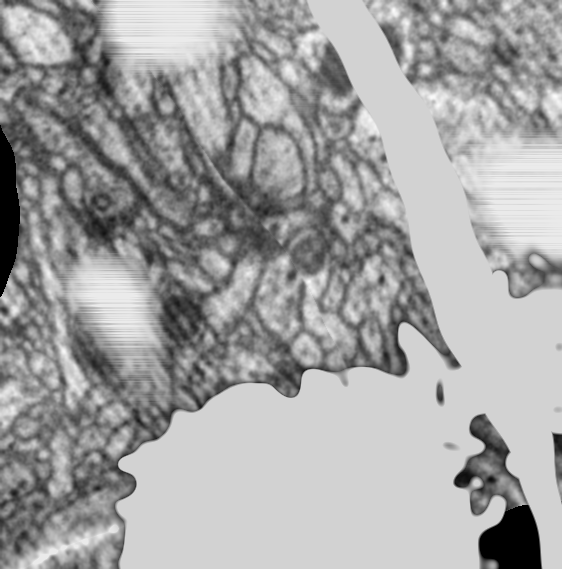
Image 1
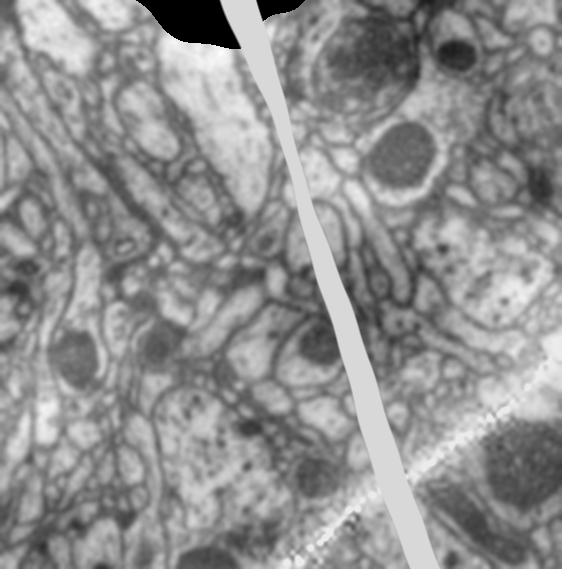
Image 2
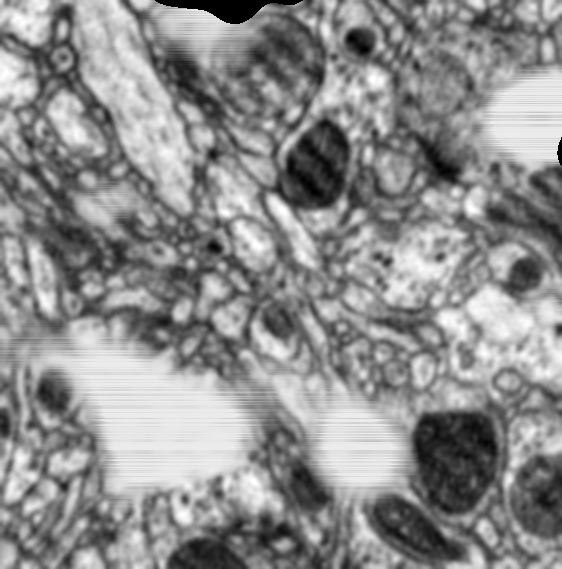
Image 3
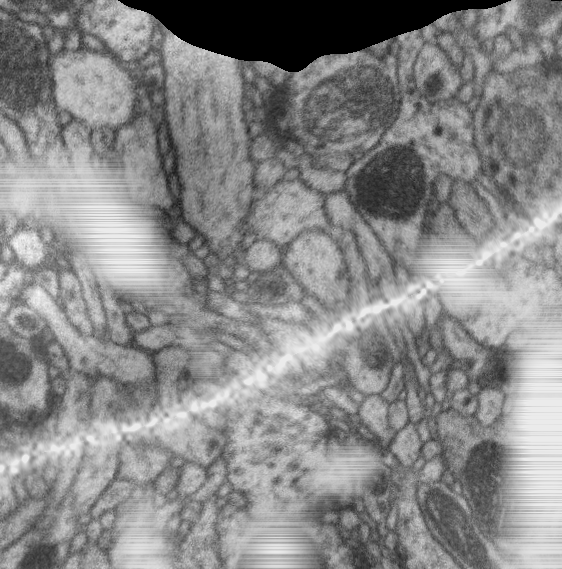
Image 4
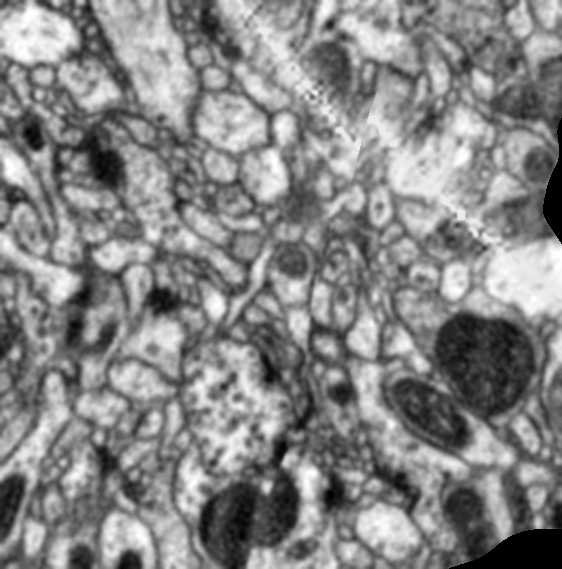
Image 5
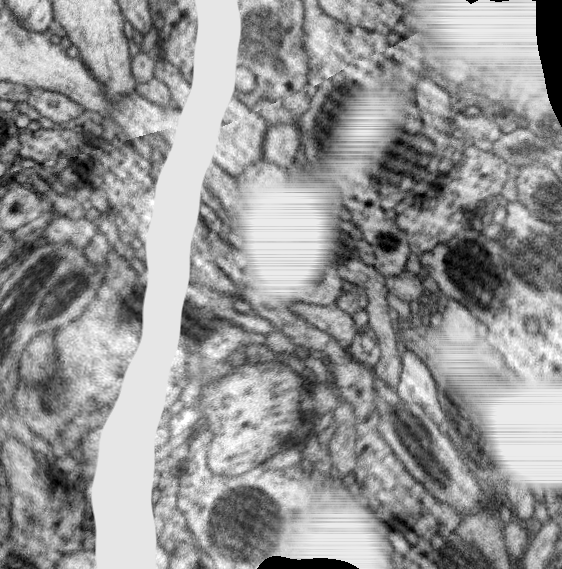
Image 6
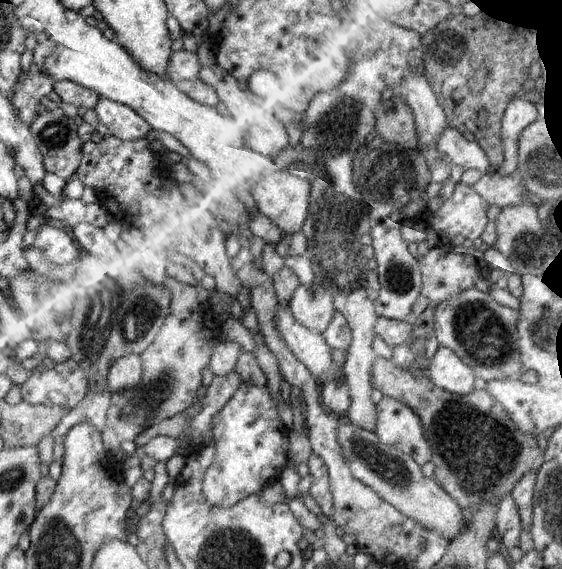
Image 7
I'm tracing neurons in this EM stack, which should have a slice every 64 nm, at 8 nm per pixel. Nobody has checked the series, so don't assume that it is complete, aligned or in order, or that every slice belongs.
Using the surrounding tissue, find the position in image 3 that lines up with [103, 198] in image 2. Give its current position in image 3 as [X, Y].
[41, 207]

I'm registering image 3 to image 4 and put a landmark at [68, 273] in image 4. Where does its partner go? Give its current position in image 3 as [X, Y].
[14, 240]

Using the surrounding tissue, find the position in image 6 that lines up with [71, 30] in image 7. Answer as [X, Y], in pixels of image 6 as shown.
[42, 50]

